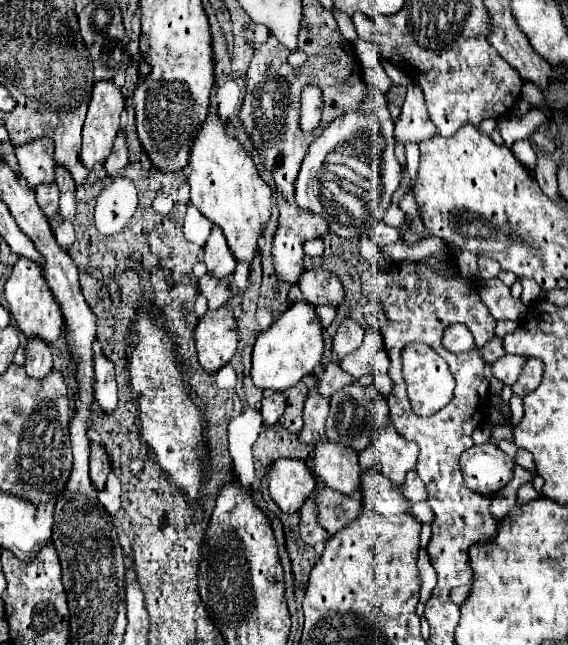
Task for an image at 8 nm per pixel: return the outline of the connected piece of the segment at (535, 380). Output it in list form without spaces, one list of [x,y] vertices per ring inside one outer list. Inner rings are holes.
[[[529,359],[527,365],[523,367],[523,373],[519,375],[517,383],[513,383],[513,395],[517,397],[525,397],[527,393],[531,393],[535,387],[539,387],[541,383],[541,377],[543,377],[543,361],[539,359]]]

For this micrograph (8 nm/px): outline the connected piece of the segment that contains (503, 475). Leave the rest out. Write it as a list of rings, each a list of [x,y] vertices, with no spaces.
[[[493,441],[473,445],[461,455],[461,473],[465,483],[483,495],[501,491],[513,477],[513,459]]]

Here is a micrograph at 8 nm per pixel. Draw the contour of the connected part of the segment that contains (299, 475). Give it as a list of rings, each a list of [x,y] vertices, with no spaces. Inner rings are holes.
[[[279,459],[269,471],[269,491],[283,513],[297,513],[315,491],[315,477],[299,459]]]

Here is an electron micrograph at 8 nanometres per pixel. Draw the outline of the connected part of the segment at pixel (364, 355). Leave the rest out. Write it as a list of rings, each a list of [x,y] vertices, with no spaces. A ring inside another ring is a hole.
[[[369,327],[365,331],[365,339],[363,339],[361,347],[351,351],[349,355],[345,355],[339,365],[349,375],[353,375],[355,379],[363,377],[365,373],[375,373],[375,371],[387,373],[389,357],[387,357],[387,351],[385,351],[381,331],[375,329],[375,327]]]

